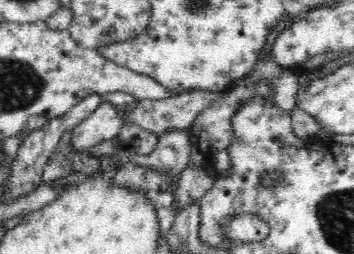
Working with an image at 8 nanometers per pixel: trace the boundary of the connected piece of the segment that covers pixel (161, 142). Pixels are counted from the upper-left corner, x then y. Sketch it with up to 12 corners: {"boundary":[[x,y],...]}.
{"boundary":[[188,130],[159,136],[151,154],[120,152],[120,166],[148,167],[170,176],[177,194],[189,166]]}

